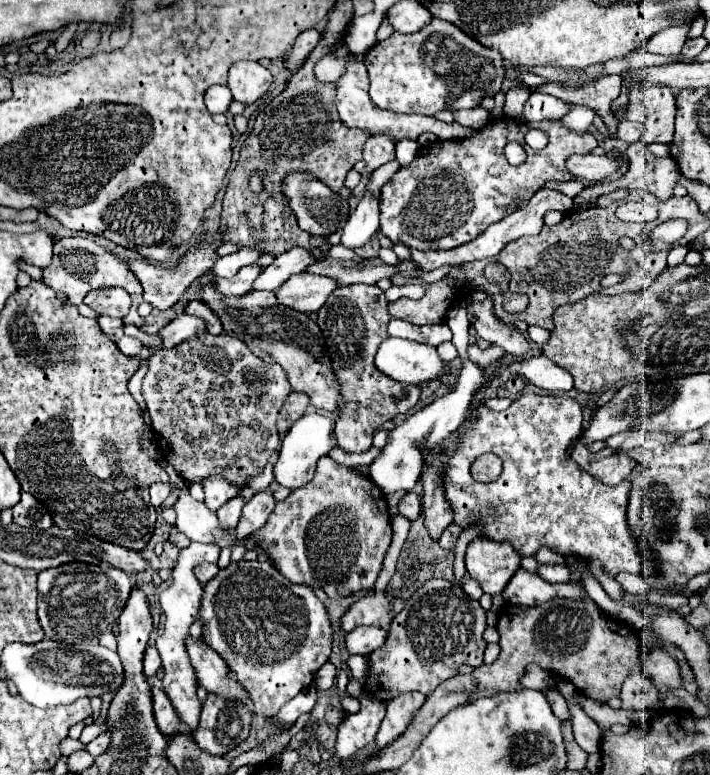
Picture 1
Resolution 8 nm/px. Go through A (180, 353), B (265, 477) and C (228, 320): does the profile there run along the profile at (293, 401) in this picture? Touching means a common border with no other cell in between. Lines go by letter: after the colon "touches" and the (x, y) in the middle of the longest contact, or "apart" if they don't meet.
A: touches (279, 411)
B: apart
C: touches (304, 393)

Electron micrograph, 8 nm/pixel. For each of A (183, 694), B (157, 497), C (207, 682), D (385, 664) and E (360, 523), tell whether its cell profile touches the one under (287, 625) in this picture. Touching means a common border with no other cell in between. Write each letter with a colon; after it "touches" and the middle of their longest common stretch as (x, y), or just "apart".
A: touches (199, 602)
B: apart
C: touches (231, 672)
D: apart
E: touches (286, 577)

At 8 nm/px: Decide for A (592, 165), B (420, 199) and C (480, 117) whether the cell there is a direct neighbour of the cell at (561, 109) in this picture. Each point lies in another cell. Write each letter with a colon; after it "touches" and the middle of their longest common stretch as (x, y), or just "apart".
A: apart
B: touches (540, 121)
C: apart

